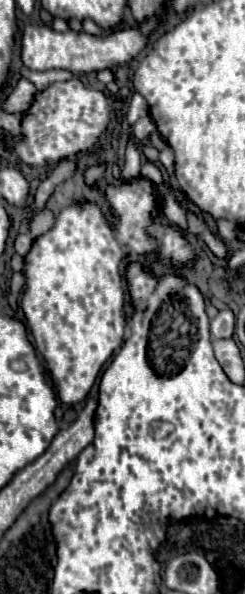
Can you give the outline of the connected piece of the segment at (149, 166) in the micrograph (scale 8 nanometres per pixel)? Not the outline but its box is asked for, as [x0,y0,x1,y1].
[140,161,163,184]

